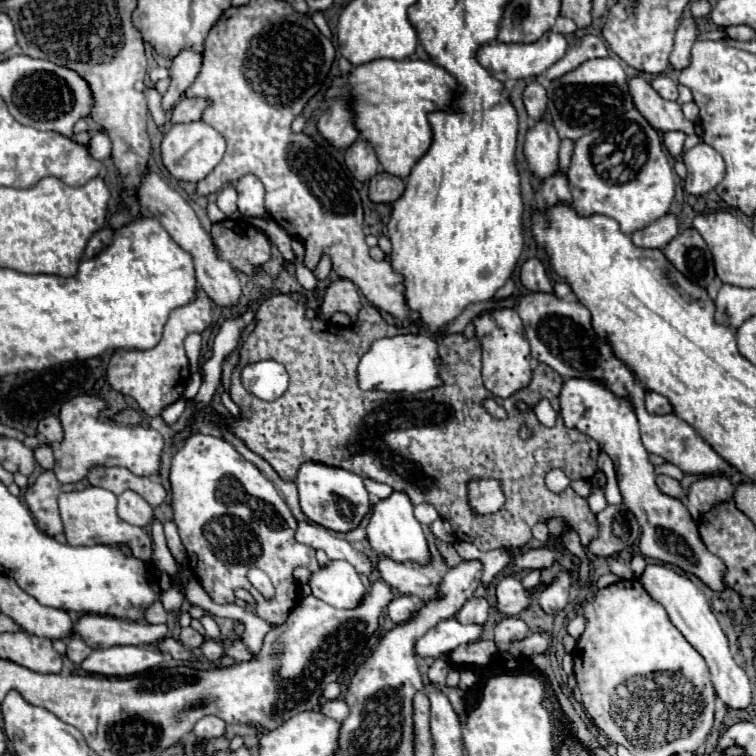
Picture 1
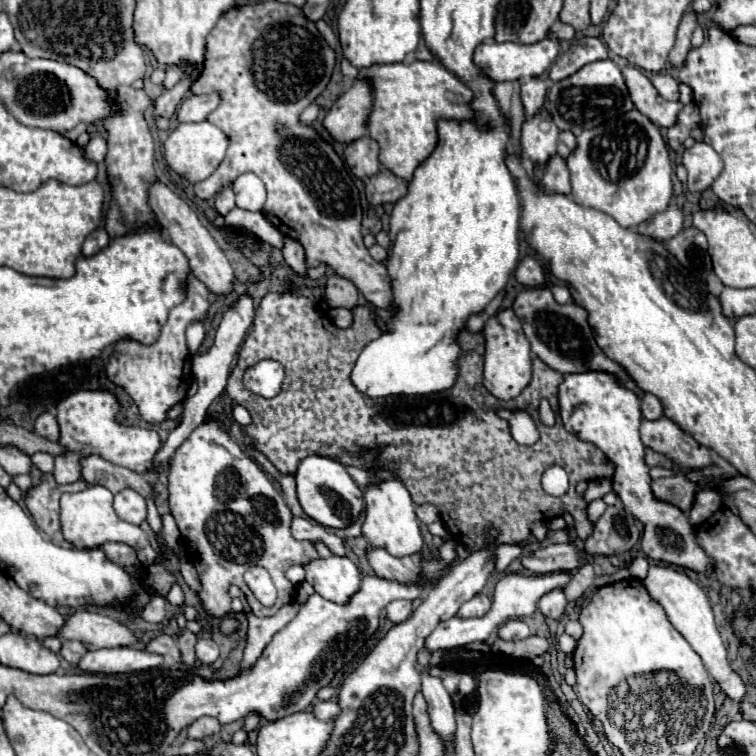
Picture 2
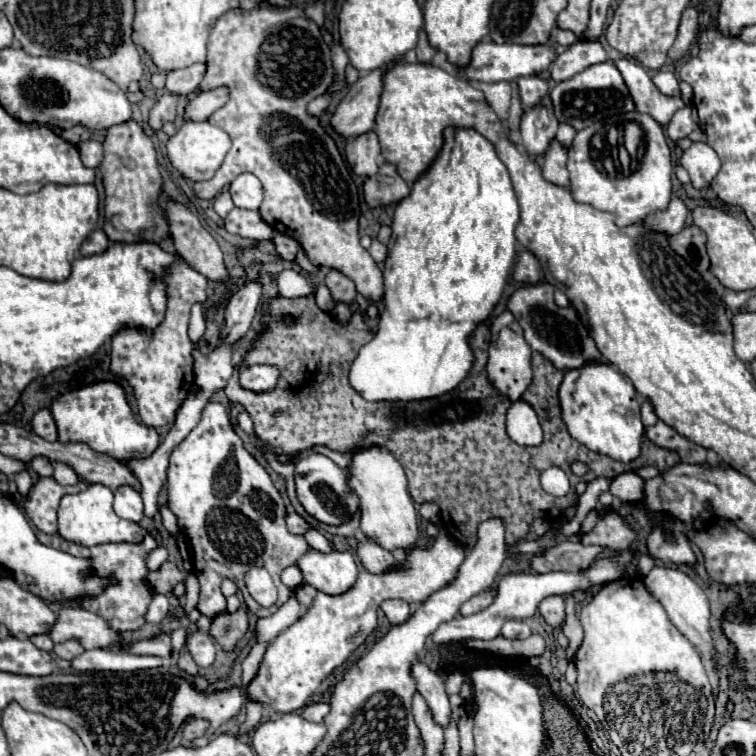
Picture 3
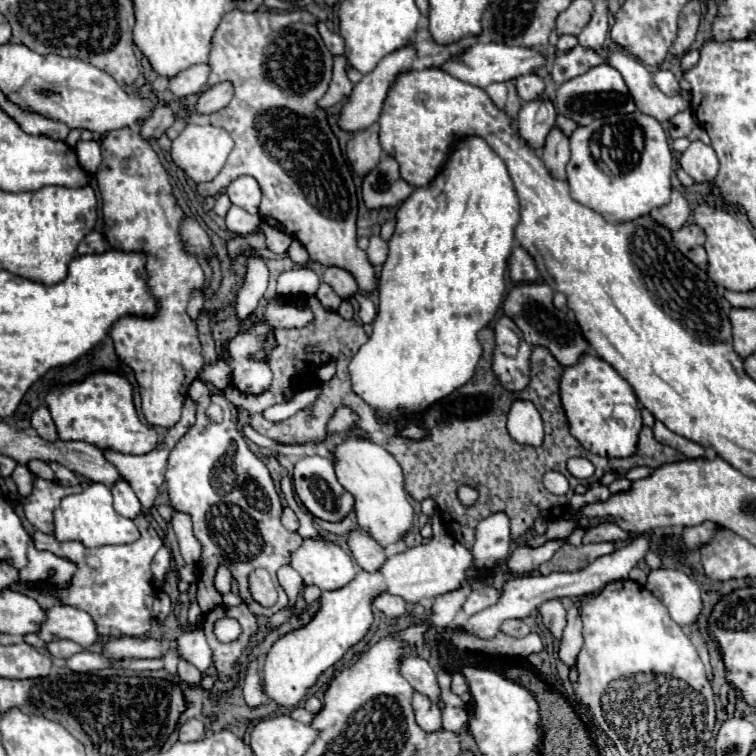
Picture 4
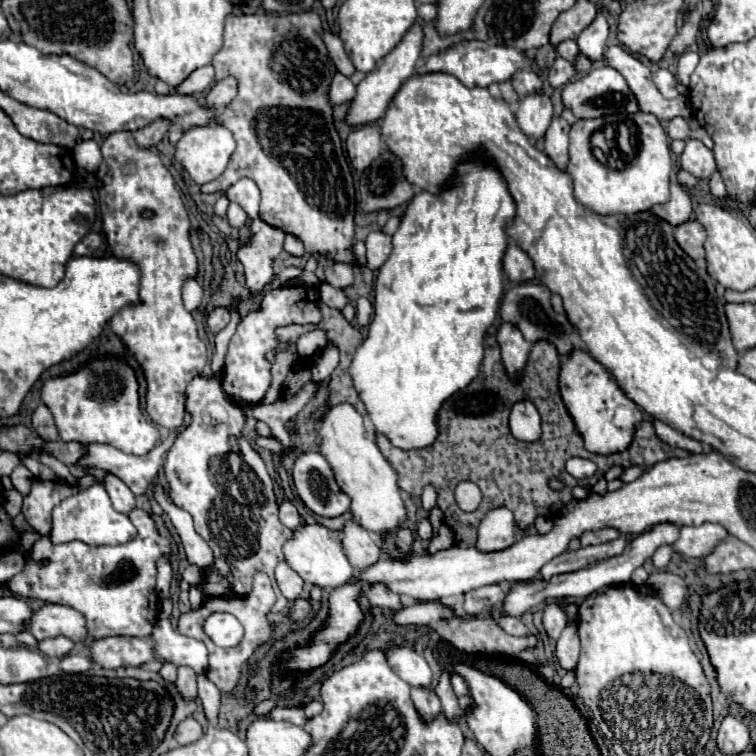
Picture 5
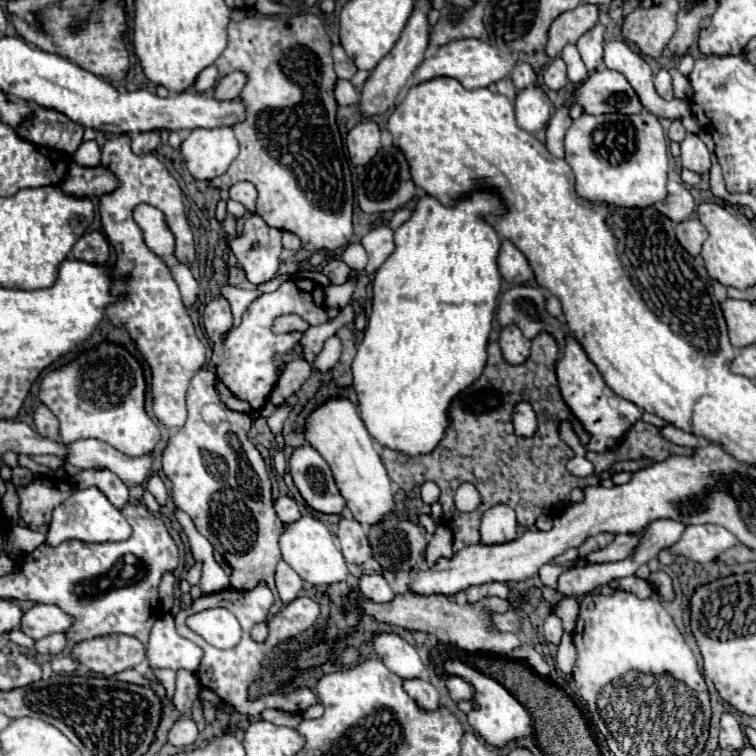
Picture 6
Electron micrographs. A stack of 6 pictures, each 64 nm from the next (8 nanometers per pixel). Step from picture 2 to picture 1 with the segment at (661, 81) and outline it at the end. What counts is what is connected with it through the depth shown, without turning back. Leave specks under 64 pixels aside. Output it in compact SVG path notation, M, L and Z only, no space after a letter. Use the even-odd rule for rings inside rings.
M660 74L652 80L652 88L664 98L664 100L676 100L678 98L678 84L668 78L666 74Z

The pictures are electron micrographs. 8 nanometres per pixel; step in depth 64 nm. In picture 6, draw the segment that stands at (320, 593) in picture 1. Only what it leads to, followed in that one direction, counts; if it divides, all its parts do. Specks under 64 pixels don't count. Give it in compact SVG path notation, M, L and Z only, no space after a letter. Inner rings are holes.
M300 516L296 522L284 524L284 532L280 534L280 550L282 558L298 572L298 576L314 586L328 586L348 576L346 560L340 548L334 544L334 536L326 528L326 524L322 524L314 516Z

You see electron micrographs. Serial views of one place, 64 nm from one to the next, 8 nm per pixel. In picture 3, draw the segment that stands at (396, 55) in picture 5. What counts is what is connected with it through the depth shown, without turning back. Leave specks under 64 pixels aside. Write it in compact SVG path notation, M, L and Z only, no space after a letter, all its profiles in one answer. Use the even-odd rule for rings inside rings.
M388 62L364 74L356 84L348 88L348 94L338 104L330 120L338 134L350 138L350 136L358 136L360 132L370 132L374 128L380 96L384 90L384 74L394 64L396 62Z

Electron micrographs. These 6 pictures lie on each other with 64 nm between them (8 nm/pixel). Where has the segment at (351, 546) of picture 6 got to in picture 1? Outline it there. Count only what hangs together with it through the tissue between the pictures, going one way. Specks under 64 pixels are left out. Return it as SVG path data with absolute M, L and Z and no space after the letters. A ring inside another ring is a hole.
M380 556L376 570L386 584L392 584L392 588L400 588L400 592L408 592L408 596L418 596L422 600L428 600L428 596L436 596L436 588L416 568L394 562L388 556Z

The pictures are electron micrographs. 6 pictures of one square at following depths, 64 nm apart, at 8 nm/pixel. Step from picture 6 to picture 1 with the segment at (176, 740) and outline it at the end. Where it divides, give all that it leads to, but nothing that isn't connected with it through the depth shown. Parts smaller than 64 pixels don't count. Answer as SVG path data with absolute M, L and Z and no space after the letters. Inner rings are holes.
M204 716L202 720L196 722L194 726L194 734L198 738L216 738L216 736L222 736L226 730L226 724L224 720L220 720L218 716Z

